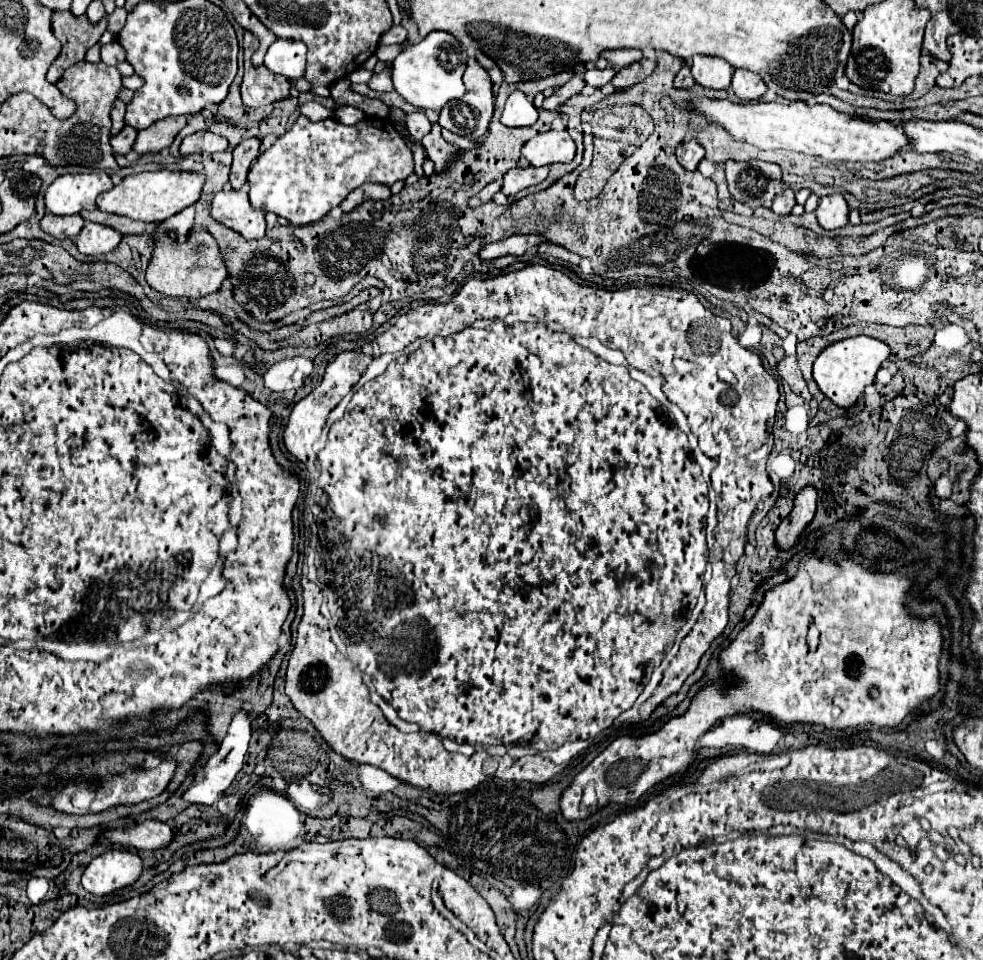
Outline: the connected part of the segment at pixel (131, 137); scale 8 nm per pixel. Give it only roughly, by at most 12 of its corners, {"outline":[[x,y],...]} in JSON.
{"outline":[[124,127],[110,139],[114,153],[126,155],[134,145],[136,129]]}

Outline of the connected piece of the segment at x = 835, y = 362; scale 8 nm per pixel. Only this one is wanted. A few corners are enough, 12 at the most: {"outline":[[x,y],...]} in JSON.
{"outline":[[866,335],[814,361],[820,391],[838,407],[860,399],[890,347]]}

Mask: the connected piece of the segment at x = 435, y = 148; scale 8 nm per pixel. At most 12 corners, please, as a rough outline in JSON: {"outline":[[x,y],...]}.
{"outline":[[434,123],[422,139],[428,157],[434,161],[436,175],[448,171],[462,155],[440,135]]}

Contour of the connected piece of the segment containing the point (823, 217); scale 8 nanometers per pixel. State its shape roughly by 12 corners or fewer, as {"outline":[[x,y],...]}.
{"outline":[[840,193],[822,197],[814,213],[826,231],[848,223]]}

